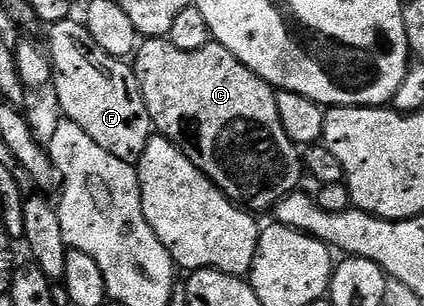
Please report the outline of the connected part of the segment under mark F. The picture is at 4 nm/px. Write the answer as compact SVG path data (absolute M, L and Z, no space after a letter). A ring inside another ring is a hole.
M69 18L53 24L47 32L52 84L57 90L61 113L78 122L78 126L82 126L82 130L102 146L102 150L114 154L114 158L139 161L154 129L138 86L135 67L127 59L106 54L102 46L94 42L87 24L79 19Z

